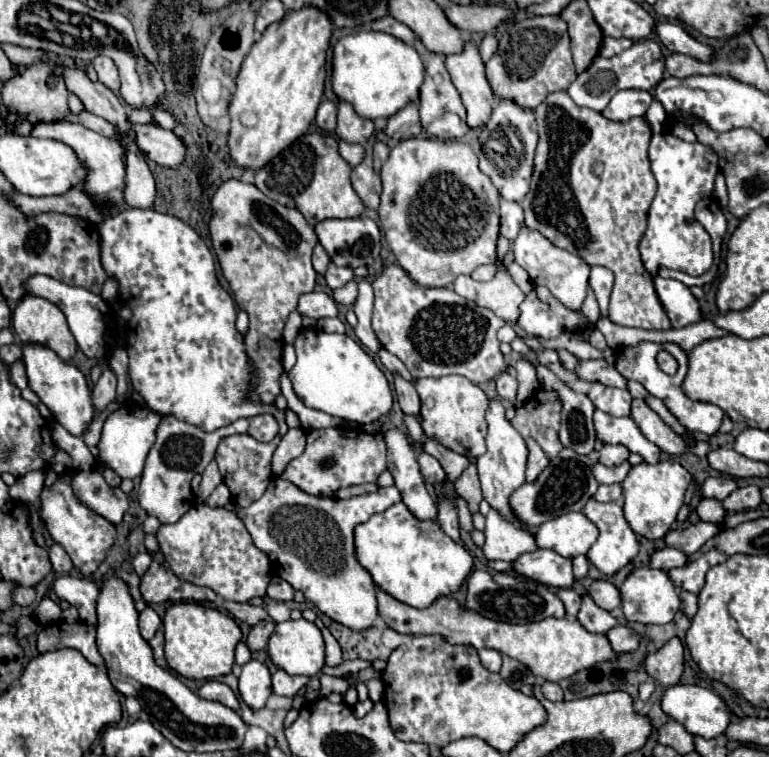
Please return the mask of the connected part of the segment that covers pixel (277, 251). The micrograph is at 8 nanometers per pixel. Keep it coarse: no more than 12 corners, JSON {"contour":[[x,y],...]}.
{"contour":[[228,179],[210,237],[258,375],[280,395],[282,329],[314,291],[298,209]]}

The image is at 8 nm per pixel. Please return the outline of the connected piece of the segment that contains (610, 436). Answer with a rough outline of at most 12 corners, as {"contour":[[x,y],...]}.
{"contour":[[596,409],[594,427],[604,443],[620,443],[646,463],[658,463],[652,445],[632,417]]}

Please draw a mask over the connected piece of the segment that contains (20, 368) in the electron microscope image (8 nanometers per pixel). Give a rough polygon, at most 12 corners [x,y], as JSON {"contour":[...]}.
{"contour":[[22,359],[12,363],[12,383],[28,387]]}

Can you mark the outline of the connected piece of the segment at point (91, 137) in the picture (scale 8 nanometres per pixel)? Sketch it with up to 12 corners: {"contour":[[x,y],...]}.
{"contour":[[36,123],[32,137],[70,145],[84,189],[124,209],[124,149],[84,125]]}

